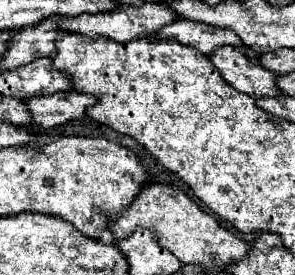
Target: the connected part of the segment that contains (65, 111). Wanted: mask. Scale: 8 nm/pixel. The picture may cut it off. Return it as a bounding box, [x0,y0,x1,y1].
[23,90,95,130]

